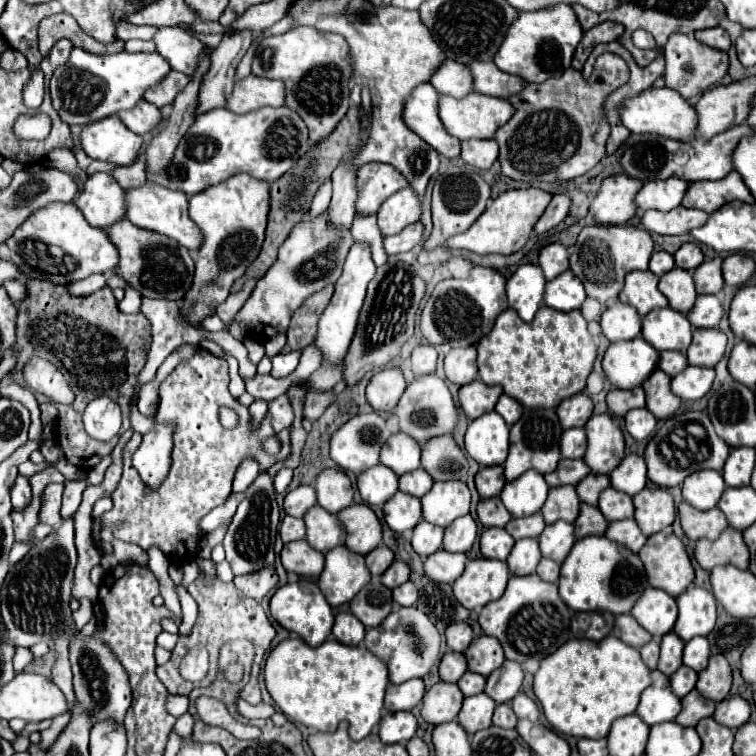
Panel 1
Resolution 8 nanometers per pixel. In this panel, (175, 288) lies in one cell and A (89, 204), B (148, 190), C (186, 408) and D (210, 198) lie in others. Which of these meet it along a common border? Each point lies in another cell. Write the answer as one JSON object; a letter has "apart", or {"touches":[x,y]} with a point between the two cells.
{"A":{"touches":[116,222]},"B":{"touches":[161,234]},"C":"apart","D":{"touches":[192,278]}}

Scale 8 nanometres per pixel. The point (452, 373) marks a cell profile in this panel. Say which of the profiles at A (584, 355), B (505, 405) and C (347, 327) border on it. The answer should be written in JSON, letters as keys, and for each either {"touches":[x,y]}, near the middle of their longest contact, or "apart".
{"A":{"touches":[477,371]},"B":"apart","C":"apart"}

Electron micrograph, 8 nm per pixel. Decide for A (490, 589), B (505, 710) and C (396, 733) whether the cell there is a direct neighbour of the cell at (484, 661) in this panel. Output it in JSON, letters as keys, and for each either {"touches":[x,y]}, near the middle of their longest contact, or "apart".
{"A":"apart","B":"apart","C":"apart"}

